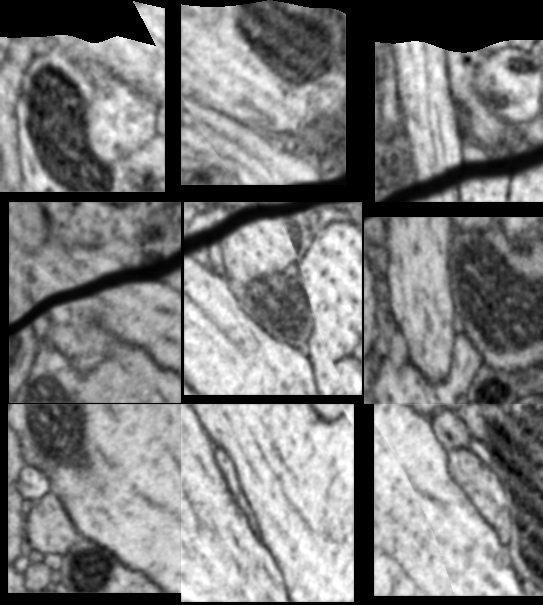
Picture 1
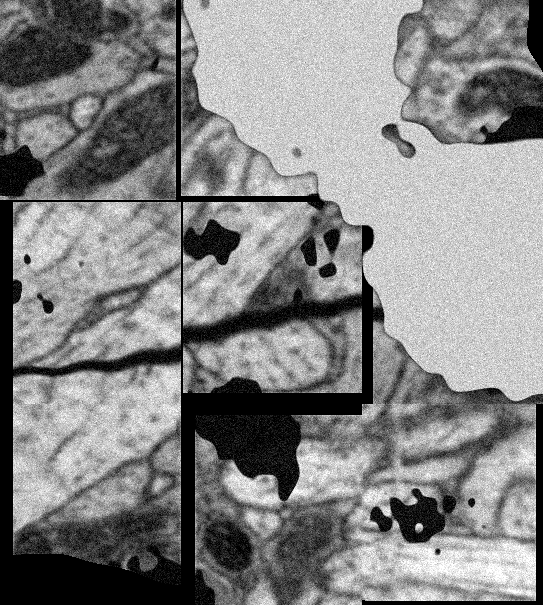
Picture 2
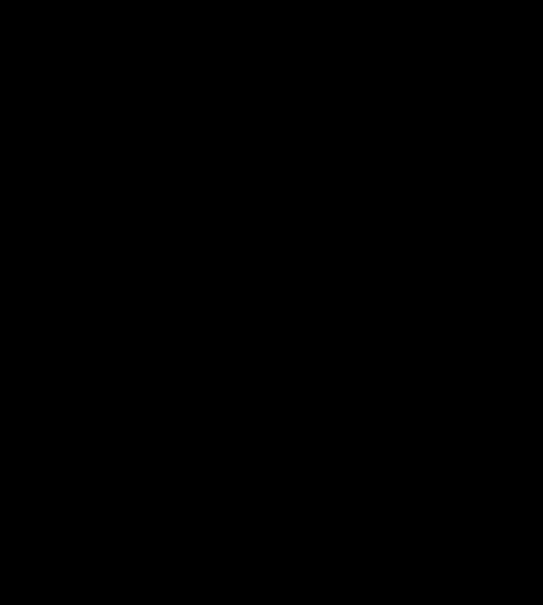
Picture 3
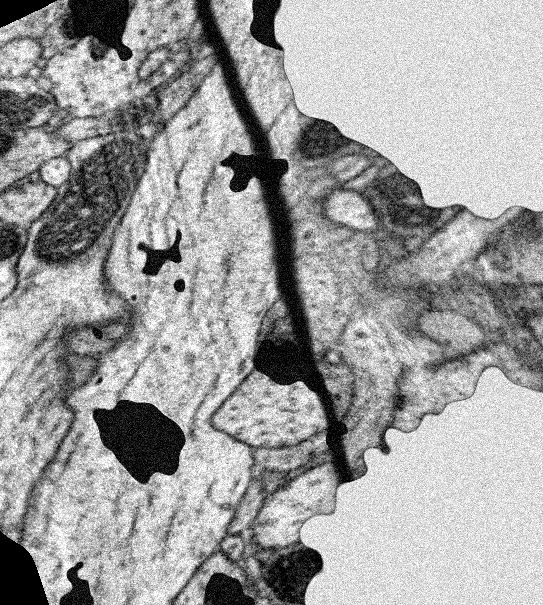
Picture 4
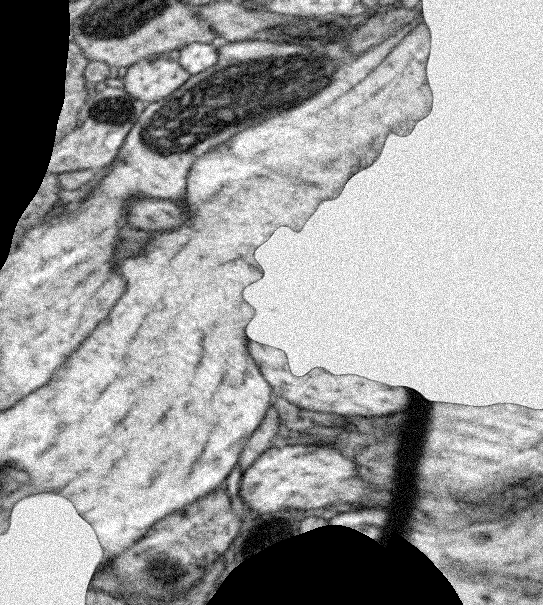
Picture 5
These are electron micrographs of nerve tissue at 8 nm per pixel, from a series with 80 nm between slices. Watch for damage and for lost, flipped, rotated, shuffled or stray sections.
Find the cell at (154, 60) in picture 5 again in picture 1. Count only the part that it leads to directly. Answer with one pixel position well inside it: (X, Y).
(50, 532)

